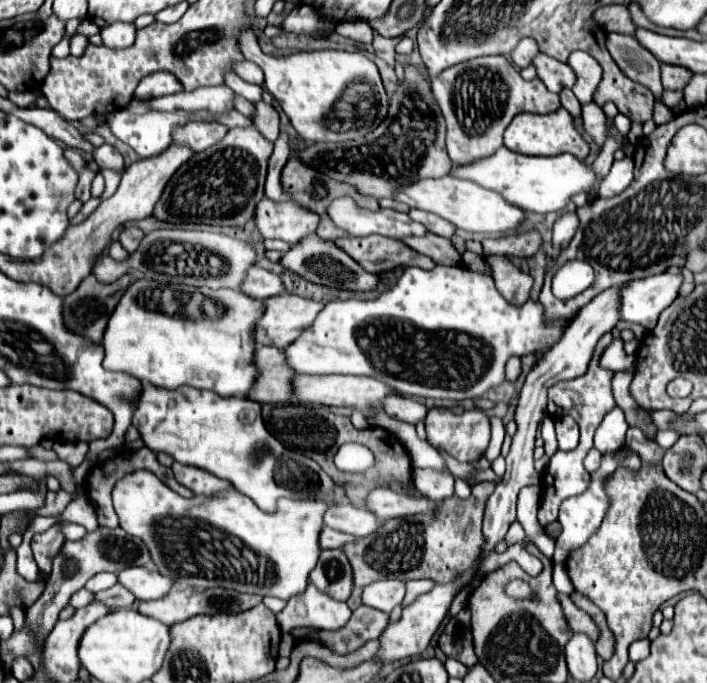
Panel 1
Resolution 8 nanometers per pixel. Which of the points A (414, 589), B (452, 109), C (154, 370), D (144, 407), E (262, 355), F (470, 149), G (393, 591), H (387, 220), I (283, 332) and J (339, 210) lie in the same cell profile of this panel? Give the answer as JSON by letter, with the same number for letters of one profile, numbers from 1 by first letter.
{"A":1,"B":2,"C":3,"D":4,"E":5,"F":2,"G":6,"H":7,"I":8,"J":7}

